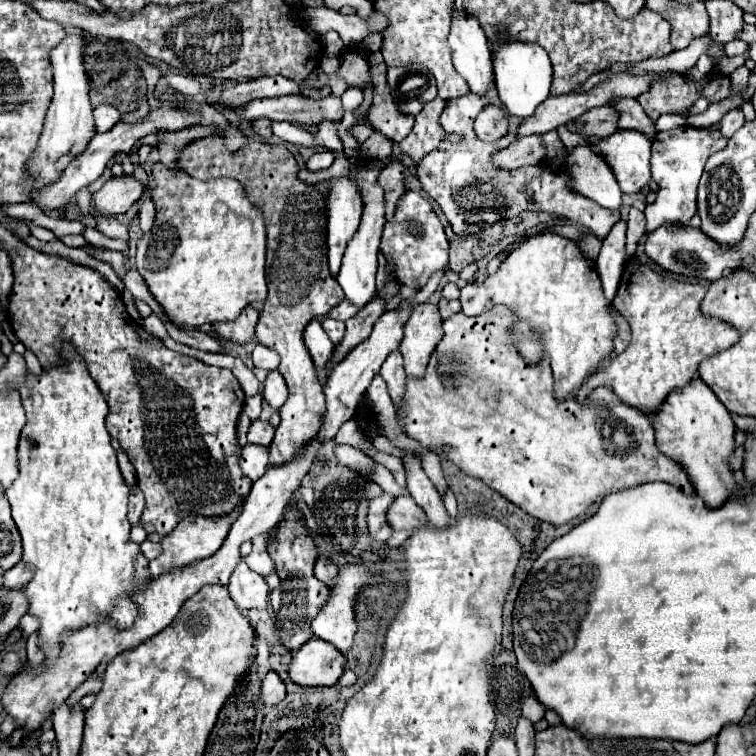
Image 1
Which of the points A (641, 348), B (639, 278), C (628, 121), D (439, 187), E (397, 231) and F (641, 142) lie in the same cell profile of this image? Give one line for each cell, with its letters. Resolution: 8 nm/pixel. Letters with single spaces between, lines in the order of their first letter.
A B
C
D
E
F

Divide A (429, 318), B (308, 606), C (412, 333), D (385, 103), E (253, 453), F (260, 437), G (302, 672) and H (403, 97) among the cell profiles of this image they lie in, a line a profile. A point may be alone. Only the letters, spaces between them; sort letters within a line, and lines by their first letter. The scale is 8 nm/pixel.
A C
B
D
E
F
G
H

